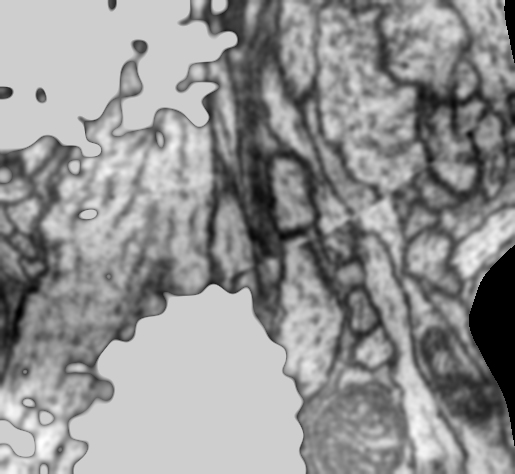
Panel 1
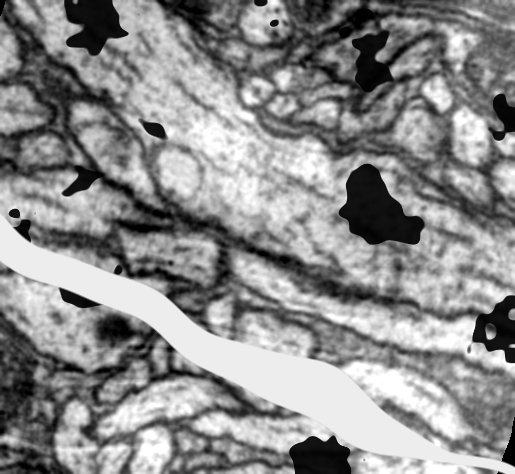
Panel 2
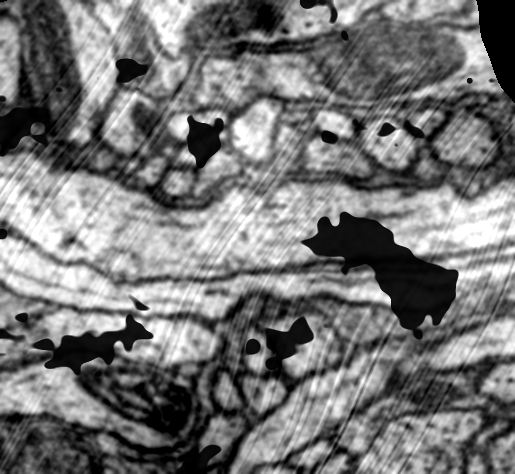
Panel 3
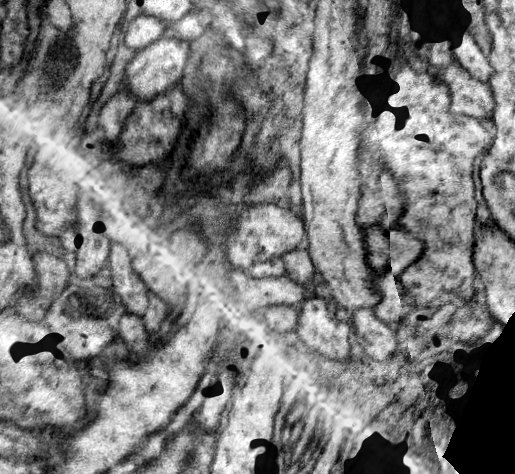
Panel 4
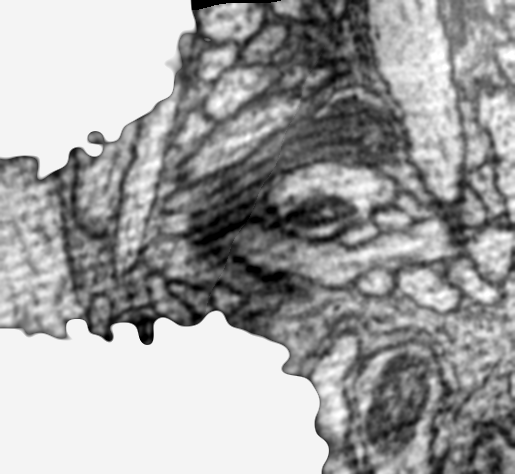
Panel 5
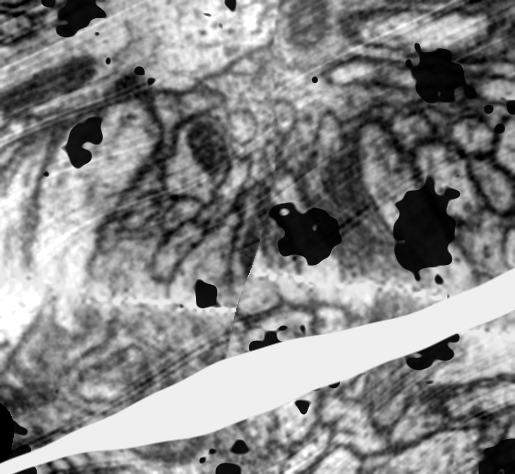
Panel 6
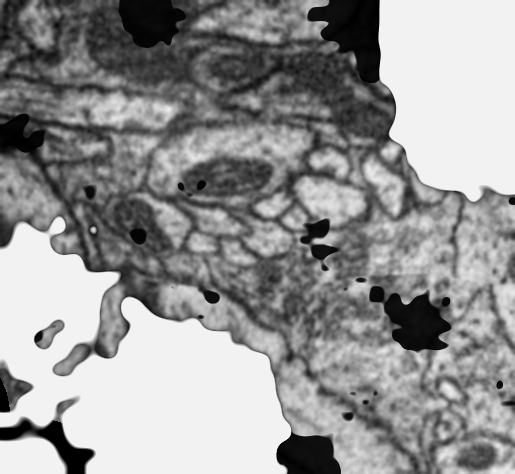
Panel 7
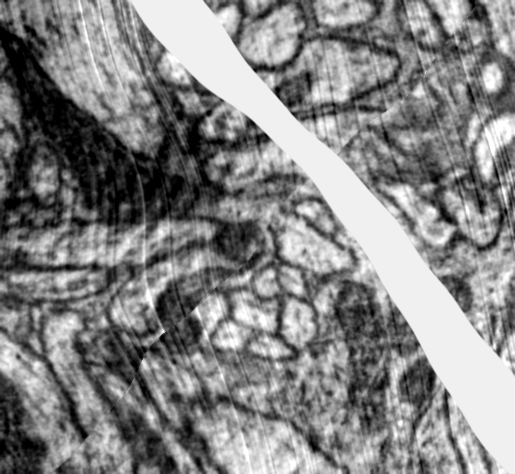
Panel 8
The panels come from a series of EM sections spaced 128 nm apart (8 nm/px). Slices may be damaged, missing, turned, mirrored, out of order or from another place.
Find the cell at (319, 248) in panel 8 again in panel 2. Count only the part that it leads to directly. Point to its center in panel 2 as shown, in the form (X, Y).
(136, 373)

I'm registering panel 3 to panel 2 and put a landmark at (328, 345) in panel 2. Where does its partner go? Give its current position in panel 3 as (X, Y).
(351, 337)

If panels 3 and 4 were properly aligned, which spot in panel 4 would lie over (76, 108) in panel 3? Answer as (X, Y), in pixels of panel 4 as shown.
(17, 371)

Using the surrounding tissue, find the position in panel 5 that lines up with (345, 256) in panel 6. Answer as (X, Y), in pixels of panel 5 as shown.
(322, 150)

